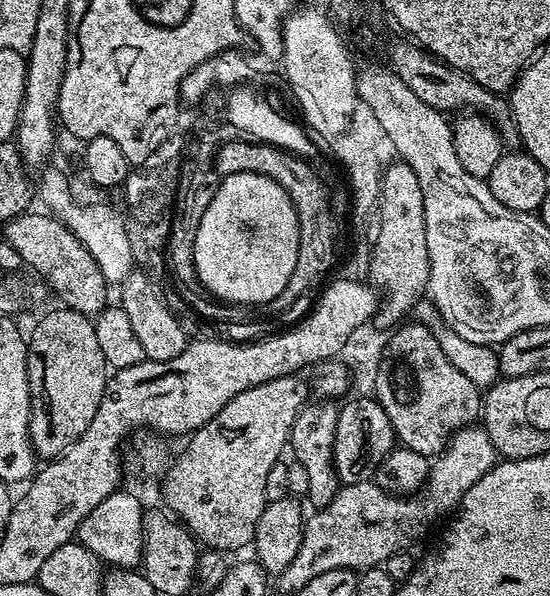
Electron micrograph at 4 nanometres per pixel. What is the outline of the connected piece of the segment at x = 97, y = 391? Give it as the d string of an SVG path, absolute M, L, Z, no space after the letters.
M65 306L39 318L38 325L28 332L28 352L42 359L42 396L50 419L50 432L31 431L30 443L35 453L49 462L67 452L92 426L104 398L108 365L96 343L93 319Z

